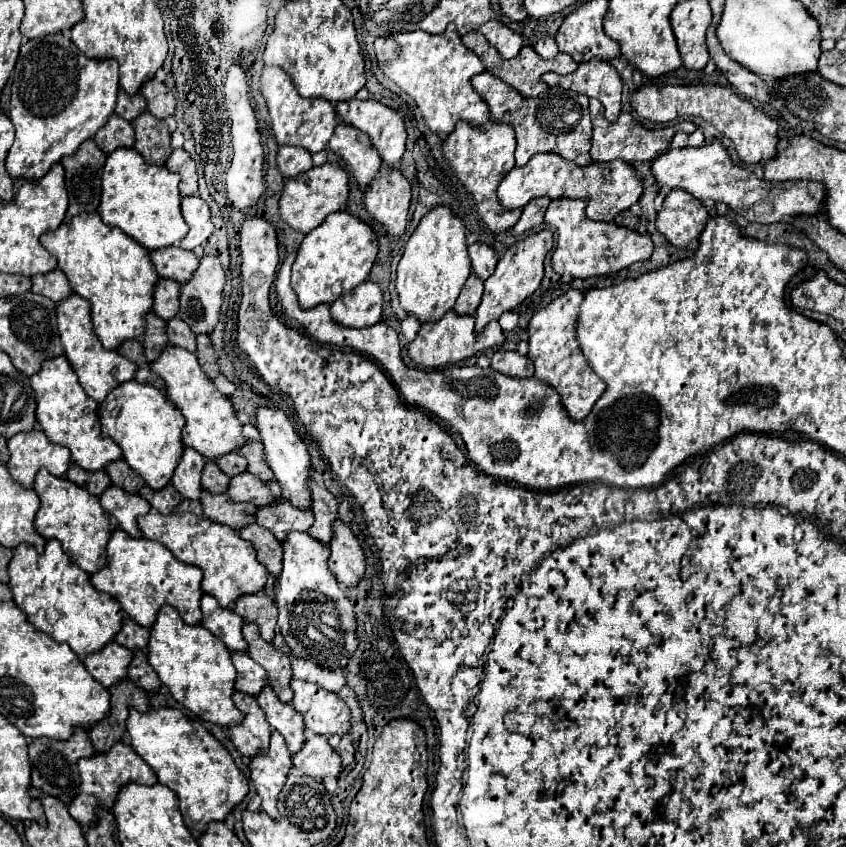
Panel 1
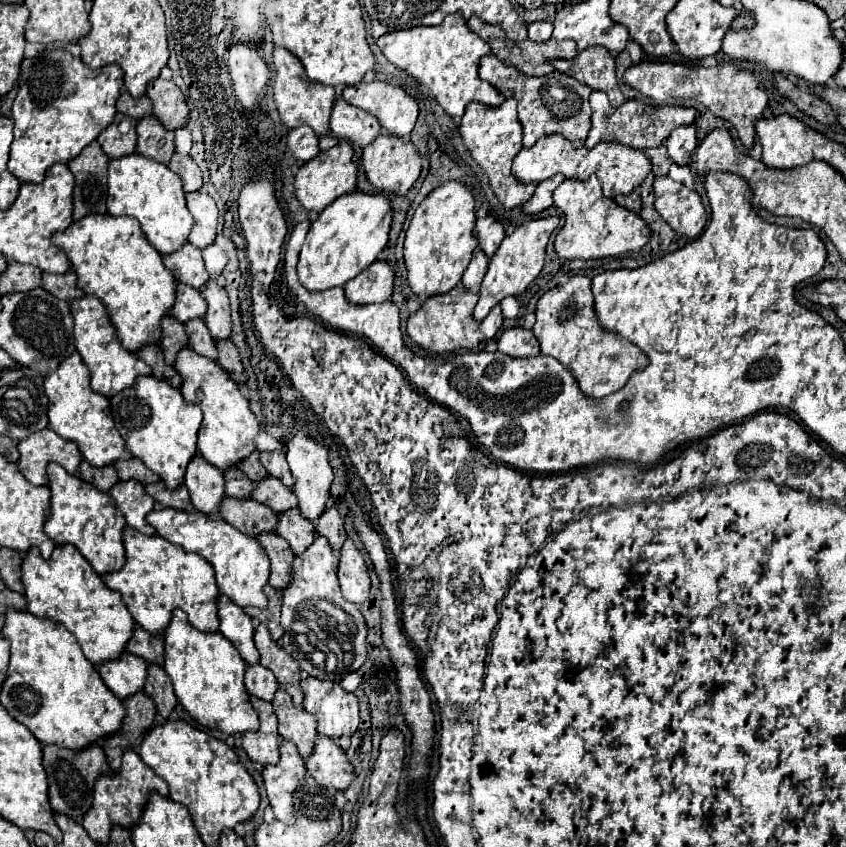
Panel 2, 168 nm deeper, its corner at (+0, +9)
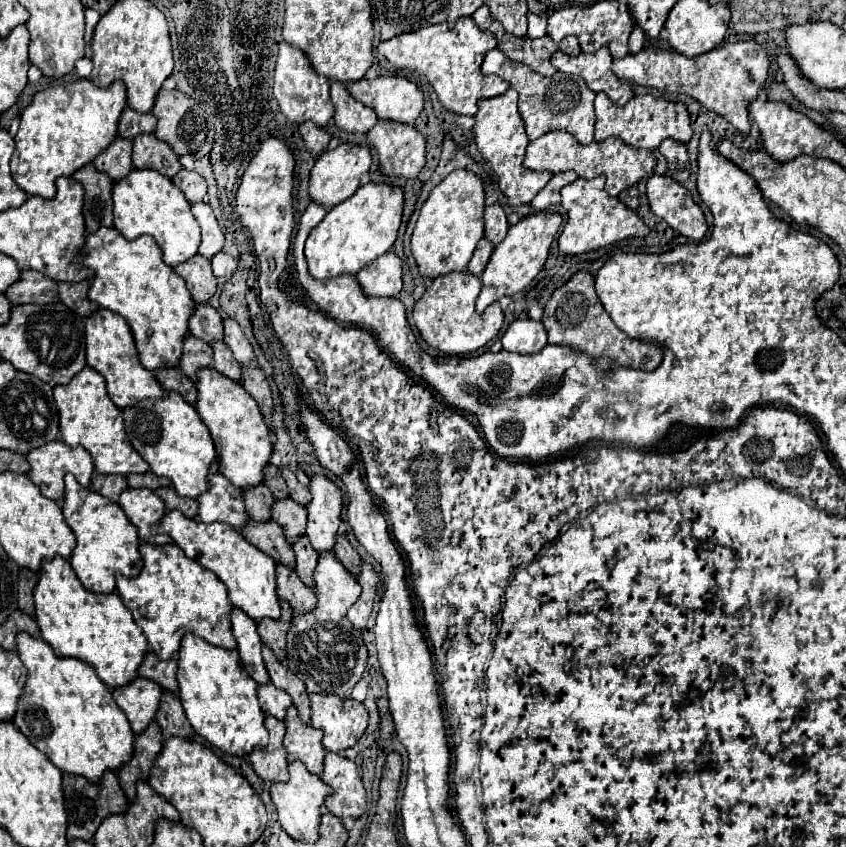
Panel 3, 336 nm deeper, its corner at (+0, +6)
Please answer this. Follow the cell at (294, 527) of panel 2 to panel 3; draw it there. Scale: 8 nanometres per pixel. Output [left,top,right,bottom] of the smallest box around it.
[292,534,318,586]

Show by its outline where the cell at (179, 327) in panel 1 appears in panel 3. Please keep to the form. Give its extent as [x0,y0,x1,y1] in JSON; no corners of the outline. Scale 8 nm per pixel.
[210,340,240,380]

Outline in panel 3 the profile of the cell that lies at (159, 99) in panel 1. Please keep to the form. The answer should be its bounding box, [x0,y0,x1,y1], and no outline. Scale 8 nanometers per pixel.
[152,90,206,156]

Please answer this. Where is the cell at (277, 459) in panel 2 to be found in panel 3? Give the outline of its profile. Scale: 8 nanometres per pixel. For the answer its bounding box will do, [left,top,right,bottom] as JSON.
[280,466,310,504]

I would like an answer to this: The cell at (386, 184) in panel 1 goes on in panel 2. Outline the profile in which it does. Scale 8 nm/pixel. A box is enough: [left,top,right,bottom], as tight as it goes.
[362,133,422,195]

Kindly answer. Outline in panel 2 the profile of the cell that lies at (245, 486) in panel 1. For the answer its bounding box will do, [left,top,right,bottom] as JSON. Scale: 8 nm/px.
[252,477,298,513]

